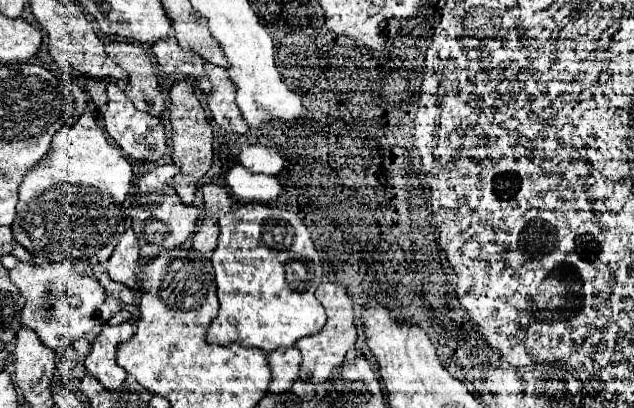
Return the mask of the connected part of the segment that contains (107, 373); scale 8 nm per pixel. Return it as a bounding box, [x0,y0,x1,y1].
[86,326,132,390]

